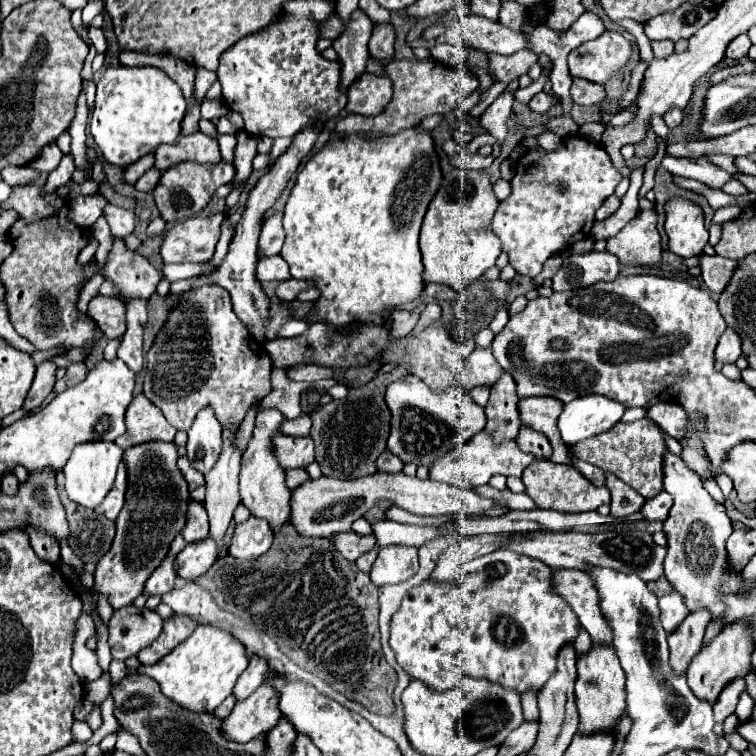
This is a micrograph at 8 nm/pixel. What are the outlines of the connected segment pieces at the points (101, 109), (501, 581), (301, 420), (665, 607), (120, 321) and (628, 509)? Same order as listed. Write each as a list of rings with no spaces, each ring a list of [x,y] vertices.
[[[106,68],[96,90],[96,106],[90,116],[90,134],[102,158],[118,168],[126,168],[160,144],[176,144],[184,118],[184,96],[176,82],[158,68]]]
[[[498,550],[498,552],[492,552],[492,554],[486,554],[482,558],[474,558],[472,562],[463,564],[460,566],[462,570],[461,583],[458,586],[453,586],[449,583],[438,584],[432,580],[426,580],[418,587],[414,588],[407,596],[404,596],[402,600],[402,606],[398,608],[398,612],[392,616],[390,620],[390,648],[392,652],[396,654],[396,660],[398,664],[414,678],[414,680],[420,680],[424,682],[430,690],[436,690],[436,692],[442,692],[442,690],[450,690],[458,684],[458,680],[462,676],[468,676],[468,678],[484,678],[484,680],[490,680],[494,684],[500,684],[502,688],[506,690],[514,690],[518,694],[526,694],[526,692],[534,692],[538,694],[544,684],[548,682],[548,678],[556,672],[556,656],[558,652],[568,646],[568,644],[574,644],[576,636],[578,636],[578,628],[580,628],[580,622],[576,618],[576,614],[572,612],[572,608],[568,606],[568,602],[558,596],[554,590],[552,590],[552,568],[548,568],[544,562],[536,560],[536,558],[530,558],[530,556],[524,556],[524,554],[518,554],[514,550]]]
[[[302,414],[294,420],[284,420],[280,424],[282,428],[282,434],[290,434],[290,436],[308,436],[310,432],[310,416],[308,414]]]
[[[676,592],[658,598],[658,608],[660,608],[660,622],[666,634],[670,634],[680,624],[680,620],[688,616],[688,610],[684,608],[684,600],[680,600]]]
[[[96,294],[88,302],[88,314],[92,320],[98,322],[102,332],[106,334],[108,340],[118,338],[126,332],[126,322],[124,322],[124,304],[120,300],[108,300],[106,296]]]
[[[608,476],[606,486],[608,486],[610,494],[612,494],[610,514],[614,518],[624,518],[624,516],[640,512],[640,508],[644,504],[644,498],[634,488],[624,484],[622,480],[616,480],[616,476]]]

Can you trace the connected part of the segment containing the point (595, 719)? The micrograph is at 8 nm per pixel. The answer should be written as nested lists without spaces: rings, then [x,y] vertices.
[[[592,646],[584,656],[578,656],[578,680],[576,680],[576,706],[578,706],[578,734],[612,732],[622,714],[626,712],[626,676],[616,660],[616,652],[608,646]]]

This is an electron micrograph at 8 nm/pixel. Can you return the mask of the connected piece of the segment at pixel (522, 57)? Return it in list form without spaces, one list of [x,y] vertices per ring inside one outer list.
[[[524,50],[524,52],[512,54],[512,56],[488,54],[488,60],[490,60],[490,70],[494,70],[494,74],[496,74],[496,82],[490,88],[490,96],[495,100],[512,78],[520,78],[522,74],[526,74],[530,70],[530,66],[538,60],[538,56]]]

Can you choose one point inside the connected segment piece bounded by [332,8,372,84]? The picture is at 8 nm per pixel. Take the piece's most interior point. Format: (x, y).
(352, 47)

